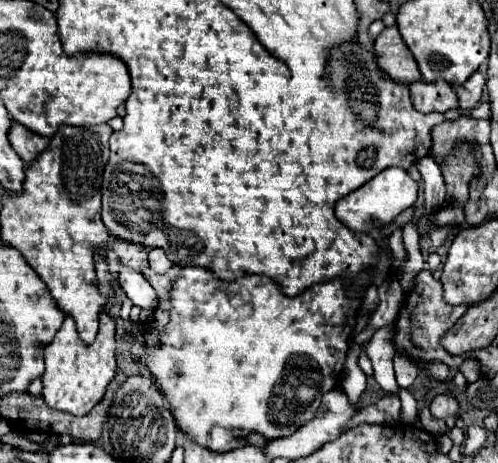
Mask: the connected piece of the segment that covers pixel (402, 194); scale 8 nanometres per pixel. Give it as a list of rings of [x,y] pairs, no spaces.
[[[390,166],[390,168],[382,170],[378,176],[374,176],[370,182],[366,182],[362,188],[358,188],[352,194],[344,196],[336,204],[336,216],[350,230],[368,232],[368,230],[374,228],[372,220],[380,220],[384,226],[388,226],[390,222],[394,222],[394,218],[400,212],[412,208],[416,198],[418,198],[418,184],[408,176],[408,172],[404,168]]]

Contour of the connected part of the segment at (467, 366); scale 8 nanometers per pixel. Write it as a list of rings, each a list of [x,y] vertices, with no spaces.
[[[466,360],[460,366],[460,372],[468,378],[468,380],[478,380],[480,378],[480,364],[476,360]]]

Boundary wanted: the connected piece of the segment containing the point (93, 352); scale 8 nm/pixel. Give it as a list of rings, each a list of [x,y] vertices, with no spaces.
[[[108,314],[100,316],[100,330],[96,336],[96,342],[90,346],[84,346],[84,342],[76,334],[76,324],[72,318],[66,318],[62,328],[56,332],[56,338],[44,348],[44,362],[46,370],[42,374],[42,398],[44,402],[62,412],[70,412],[74,416],[88,414],[102,398],[116,376],[116,332],[114,332],[114,320]]]

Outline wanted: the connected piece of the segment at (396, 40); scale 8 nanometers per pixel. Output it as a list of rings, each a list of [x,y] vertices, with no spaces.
[[[396,26],[384,28],[380,36],[376,36],[374,50],[378,56],[378,66],[384,72],[388,72],[392,80],[404,80],[408,84],[420,80],[416,60],[412,58],[410,50],[404,46],[404,40],[400,38]]]

